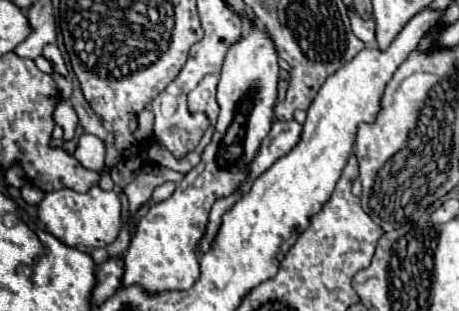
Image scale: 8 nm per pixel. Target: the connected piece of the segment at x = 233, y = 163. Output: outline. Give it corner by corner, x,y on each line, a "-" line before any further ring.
249,19
247,31
229,47
223,61
217,85
217,103
221,113
213,139
205,147
201,163
183,177
173,195
161,203
155,203
137,223
137,233
123,255
123,287
139,285
145,293
157,295
165,291
189,289
197,281
197,243
205,231
209,211
219,197
233,193
245,181
249,163
261,141
267,137
277,101
277,75
279,57
273,39
257,19

